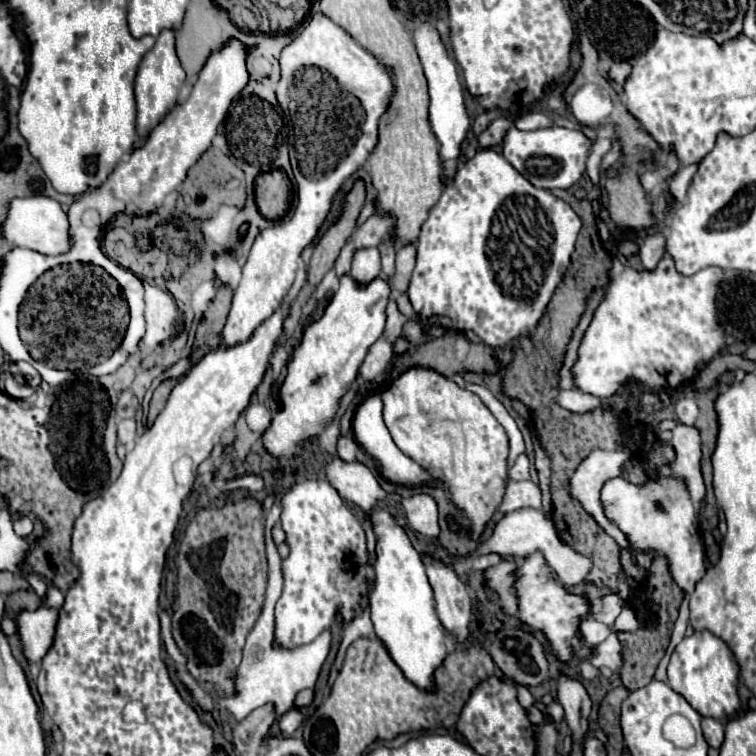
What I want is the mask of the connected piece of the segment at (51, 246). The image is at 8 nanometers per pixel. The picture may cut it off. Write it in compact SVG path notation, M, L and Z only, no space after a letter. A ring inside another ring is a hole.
M30 196L30 198L16 198L10 202L10 212L4 224L4 238L10 246L30 248L40 254L56 256L70 250L70 222L68 214L62 210L60 202L48 196Z

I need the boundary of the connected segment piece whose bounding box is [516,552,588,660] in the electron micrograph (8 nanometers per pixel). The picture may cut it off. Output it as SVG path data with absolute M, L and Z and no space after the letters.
M540 552L530 554L522 562L518 574L520 574L520 580L516 582L518 598L520 598L518 618L522 622L526 622L528 626L542 630L548 636L548 640L552 642L558 658L568 660L572 656L572 648L576 648L578 644L584 642L578 632L578 622L582 616L586 616L586 610L588 610L586 600L564 592L564 588L554 580L554 576L552 576L550 568L546 566L544 556Z

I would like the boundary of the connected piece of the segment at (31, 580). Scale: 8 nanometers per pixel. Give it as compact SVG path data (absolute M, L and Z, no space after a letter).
M28 573L25 575L27 582L30 584L32 590L41 598L45 599L47 594L47 585L44 579L34 573Z

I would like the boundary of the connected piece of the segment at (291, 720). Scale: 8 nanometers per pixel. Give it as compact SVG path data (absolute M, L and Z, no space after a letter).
M292 708L278 720L278 724L280 724L280 730L284 734L294 734L302 726L302 720L304 720L302 712L298 708Z

